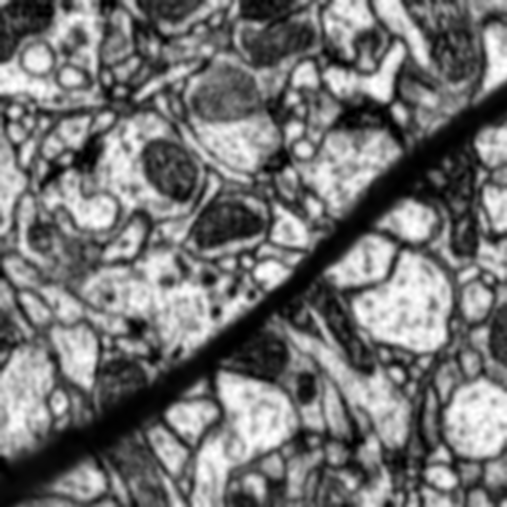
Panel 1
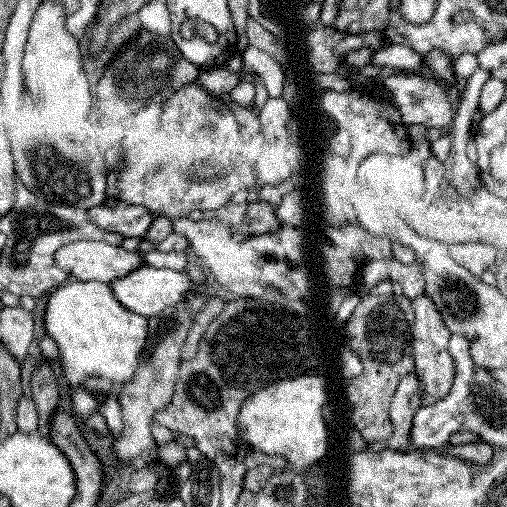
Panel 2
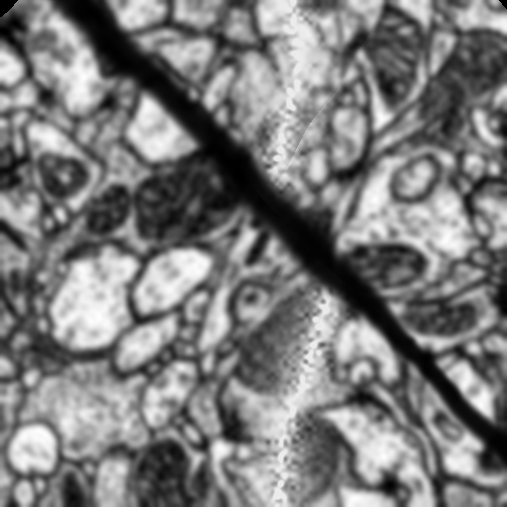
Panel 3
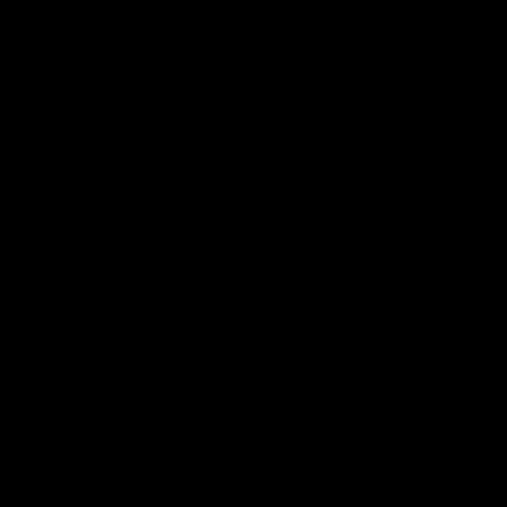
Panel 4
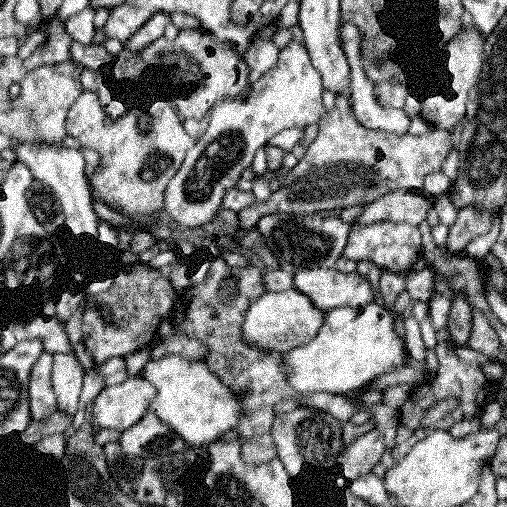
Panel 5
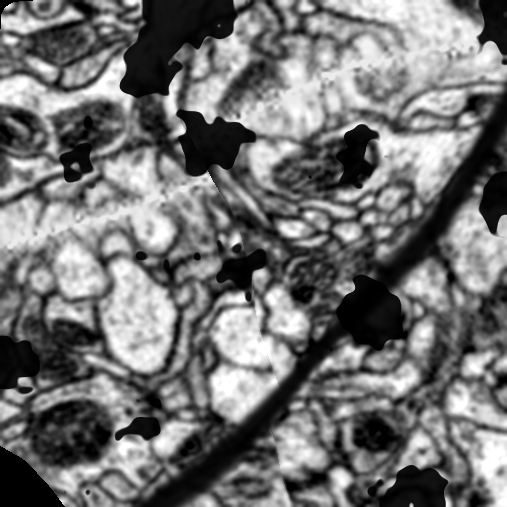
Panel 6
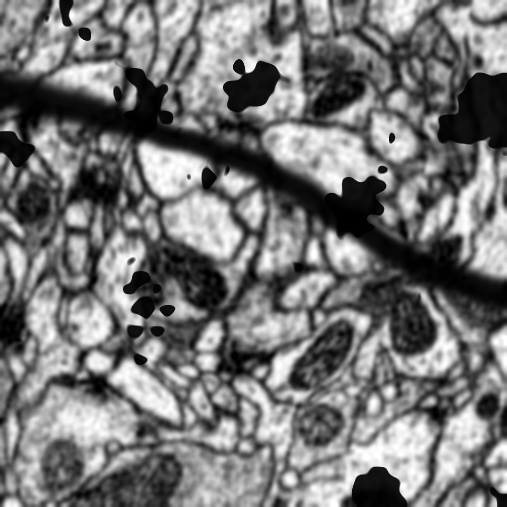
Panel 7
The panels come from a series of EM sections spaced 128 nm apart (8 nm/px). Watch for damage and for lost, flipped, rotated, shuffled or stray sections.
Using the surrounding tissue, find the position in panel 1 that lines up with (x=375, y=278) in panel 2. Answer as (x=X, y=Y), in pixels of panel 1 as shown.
(x=130, y=327)

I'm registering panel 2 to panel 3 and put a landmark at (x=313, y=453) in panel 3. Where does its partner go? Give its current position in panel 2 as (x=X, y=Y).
(x=155, y=53)

